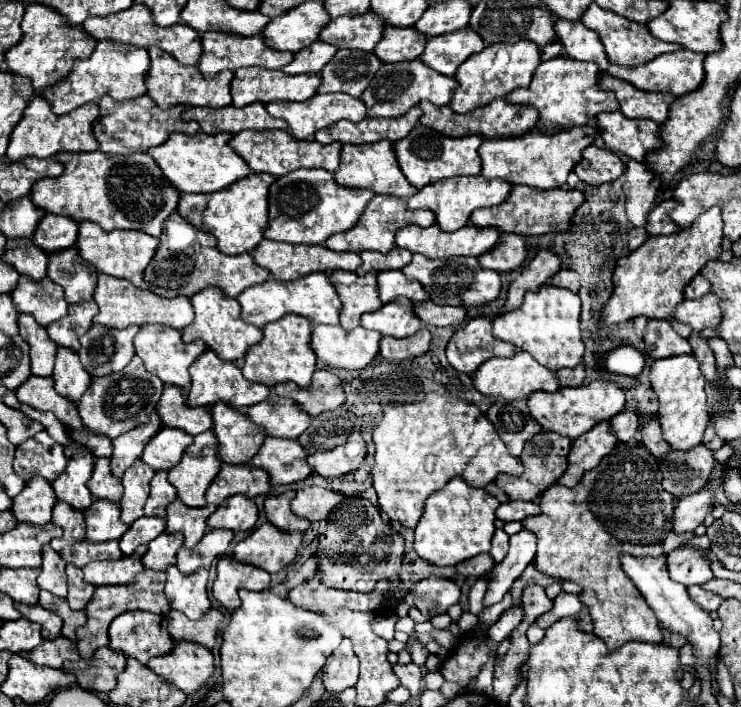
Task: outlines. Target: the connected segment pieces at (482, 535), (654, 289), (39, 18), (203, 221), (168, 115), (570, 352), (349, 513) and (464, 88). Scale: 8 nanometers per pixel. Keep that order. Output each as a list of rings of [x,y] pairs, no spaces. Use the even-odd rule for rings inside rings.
[[[454,478],[450,484],[446,484],[444,488],[436,490],[428,496],[426,512],[414,530],[414,552],[422,560],[428,560],[430,564],[436,564],[436,566],[456,566],[462,560],[474,558],[482,552],[490,552],[490,540],[496,530],[494,528],[494,520],[496,520],[494,512],[498,506],[500,506],[500,502],[494,496],[490,496],[486,490],[472,488],[462,478]]]
[[[712,206],[704,214],[700,214],[694,224],[686,230],[668,234],[668,236],[650,236],[638,250],[616,262],[616,270],[612,276],[614,292],[608,304],[602,308],[600,322],[602,324],[622,324],[634,320],[638,316],[644,318],[664,318],[674,321],[672,327],[683,338],[688,339],[692,328],[674,320],[672,308],[684,300],[684,286],[702,270],[708,260],[720,258],[720,242],[722,242],[722,216],[720,208]],[[650,246],[658,246],[656,252],[650,252]]]
[[[28,4],[22,20],[22,40],[6,52],[8,70],[32,80],[34,92],[40,94],[44,86],[52,86],[70,74],[74,60],[84,60],[96,48],[96,40],[90,38],[80,26],[68,24],[68,20],[54,12],[46,4]]]
[[[262,172],[262,174],[250,174],[246,178],[236,180],[234,184],[230,184],[228,188],[224,188],[224,192],[220,190],[220,192],[198,194],[198,196],[184,194],[180,198],[180,204],[178,204],[178,214],[182,214],[192,226],[196,226],[200,230],[206,230],[206,232],[212,232],[218,238],[218,248],[224,254],[252,252],[260,244],[260,240],[264,238],[264,230],[268,228],[268,188],[270,188],[270,184],[274,180],[276,180],[276,176]]]
[[[148,94],[116,102],[110,96],[100,98],[100,120],[94,124],[94,136],[100,142],[100,150],[106,154],[132,154],[132,152],[146,152],[152,146],[160,146],[168,140],[172,132],[182,134],[196,134],[200,126],[196,122],[182,122],[184,106],[176,106],[172,110],[160,110],[156,102],[150,100]]]
[[[550,284],[540,288],[540,292],[526,292],[518,310],[494,318],[494,338],[528,352],[548,370],[556,372],[560,368],[574,368],[582,362],[584,354],[584,342],[580,338],[580,296],[552,288]]]
[[[344,498],[328,516],[326,530],[318,538],[318,570],[324,584],[338,590],[368,594],[378,580],[400,576],[404,540],[380,516],[380,510],[364,498]]]
[[[520,40],[516,44],[492,44],[486,46],[482,52],[472,54],[456,72],[458,88],[454,92],[450,108],[458,114],[464,114],[474,108],[486,106],[496,98],[504,98],[514,88],[526,88],[532,80],[536,66],[542,62],[540,54],[542,50],[530,40]]]

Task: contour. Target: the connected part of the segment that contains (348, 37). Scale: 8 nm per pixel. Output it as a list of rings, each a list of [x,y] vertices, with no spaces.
[[[366,12],[364,16],[340,16],[320,32],[320,40],[340,48],[372,52],[382,38],[384,26],[384,20],[374,12]]]

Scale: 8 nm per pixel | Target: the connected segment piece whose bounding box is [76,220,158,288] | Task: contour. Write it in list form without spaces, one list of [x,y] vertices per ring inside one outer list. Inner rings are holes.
[[[90,220],[80,222],[80,232],[78,232],[78,248],[80,248],[80,258],[96,266],[98,272],[130,280],[134,286],[142,288],[142,276],[144,268],[152,260],[156,248],[158,248],[158,238],[152,238],[146,232],[136,232],[136,230],[114,230],[114,232],[104,232],[100,226],[96,226]]]

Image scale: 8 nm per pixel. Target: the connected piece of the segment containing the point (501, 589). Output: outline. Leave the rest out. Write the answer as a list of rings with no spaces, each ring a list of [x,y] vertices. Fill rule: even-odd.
[[[520,530],[510,536],[510,550],[506,558],[492,568],[492,582],[488,584],[488,592],[484,596],[484,606],[492,606],[504,598],[514,580],[524,572],[524,568],[536,556],[536,536],[528,530]]]

